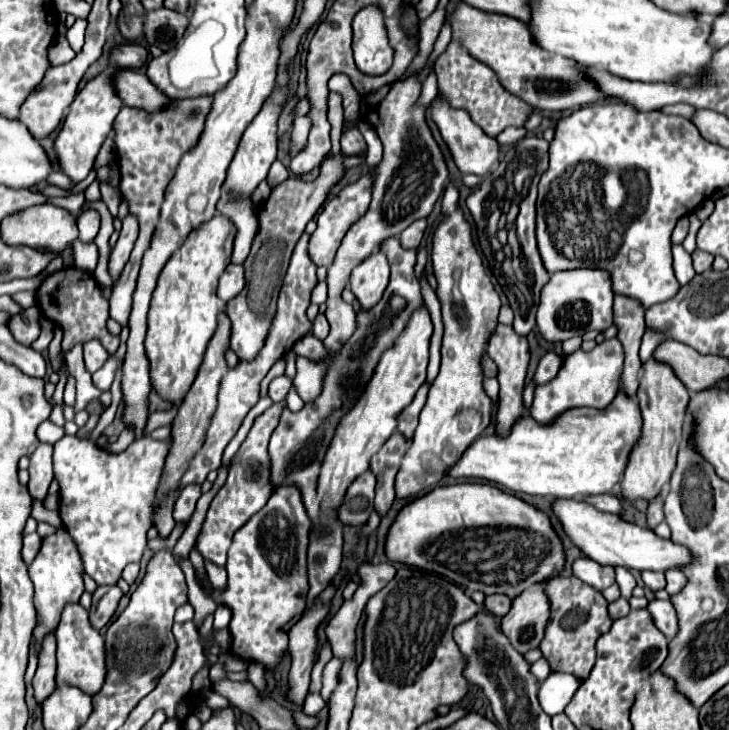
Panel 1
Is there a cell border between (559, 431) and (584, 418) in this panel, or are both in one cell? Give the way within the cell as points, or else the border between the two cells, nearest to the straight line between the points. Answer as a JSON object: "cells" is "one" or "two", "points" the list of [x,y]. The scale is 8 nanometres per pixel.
{"cells":"one","points":[[570,421]]}

